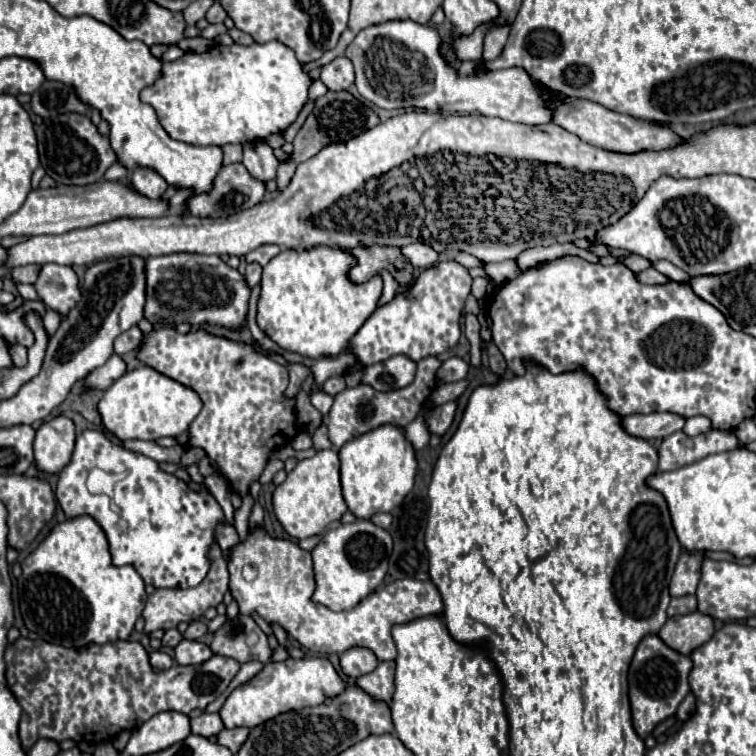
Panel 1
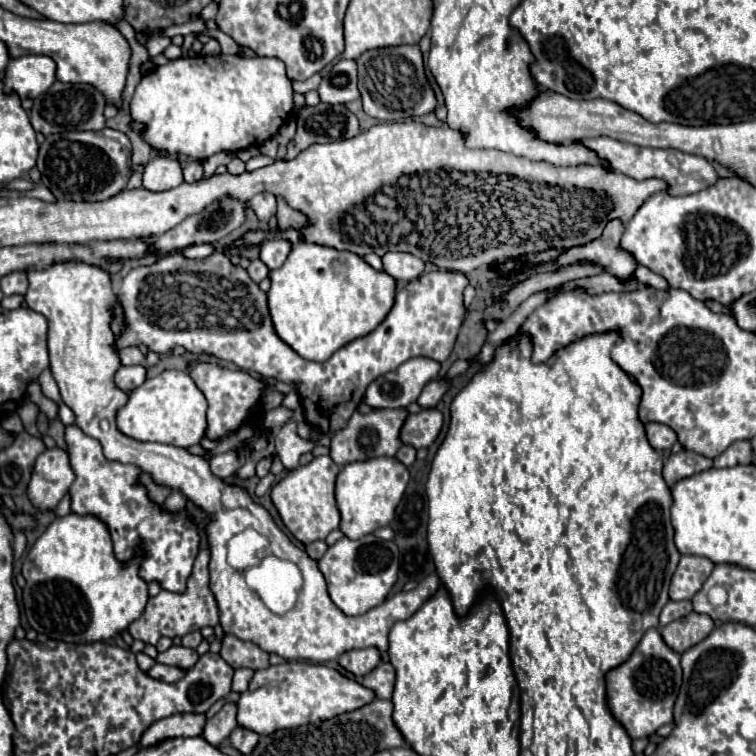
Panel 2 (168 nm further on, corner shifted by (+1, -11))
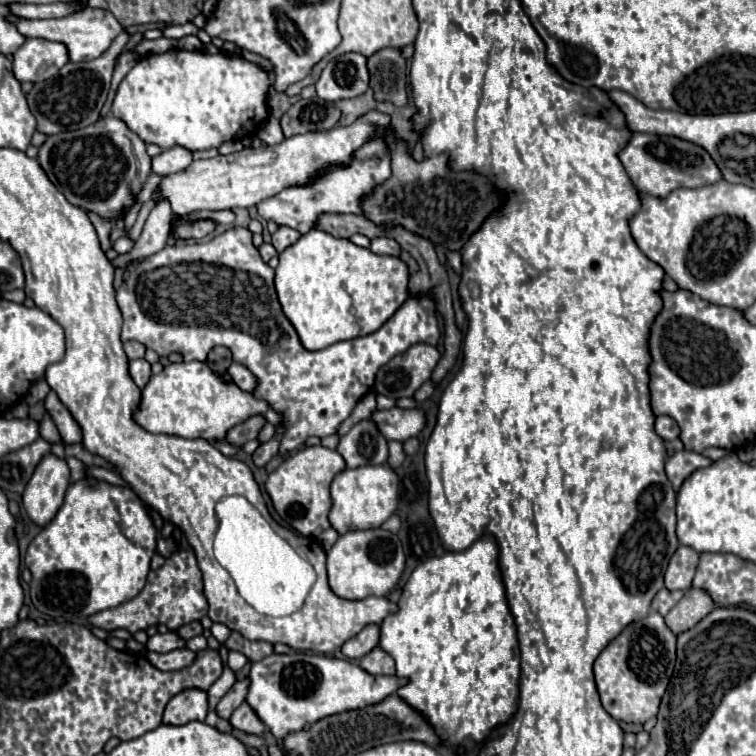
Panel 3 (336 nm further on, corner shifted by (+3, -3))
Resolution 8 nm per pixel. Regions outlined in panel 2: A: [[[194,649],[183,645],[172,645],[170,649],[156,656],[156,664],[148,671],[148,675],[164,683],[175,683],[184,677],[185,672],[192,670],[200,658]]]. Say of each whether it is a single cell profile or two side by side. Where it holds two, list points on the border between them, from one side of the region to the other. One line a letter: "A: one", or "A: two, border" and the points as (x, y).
A: two, border (157, 662), (177, 666), (184, 672)

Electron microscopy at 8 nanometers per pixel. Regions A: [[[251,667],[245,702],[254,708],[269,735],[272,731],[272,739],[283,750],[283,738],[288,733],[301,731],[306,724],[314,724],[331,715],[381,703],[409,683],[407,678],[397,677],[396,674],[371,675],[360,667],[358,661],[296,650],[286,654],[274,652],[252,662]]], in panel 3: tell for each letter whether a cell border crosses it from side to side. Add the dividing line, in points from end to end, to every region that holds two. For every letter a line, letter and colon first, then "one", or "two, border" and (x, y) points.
A: one

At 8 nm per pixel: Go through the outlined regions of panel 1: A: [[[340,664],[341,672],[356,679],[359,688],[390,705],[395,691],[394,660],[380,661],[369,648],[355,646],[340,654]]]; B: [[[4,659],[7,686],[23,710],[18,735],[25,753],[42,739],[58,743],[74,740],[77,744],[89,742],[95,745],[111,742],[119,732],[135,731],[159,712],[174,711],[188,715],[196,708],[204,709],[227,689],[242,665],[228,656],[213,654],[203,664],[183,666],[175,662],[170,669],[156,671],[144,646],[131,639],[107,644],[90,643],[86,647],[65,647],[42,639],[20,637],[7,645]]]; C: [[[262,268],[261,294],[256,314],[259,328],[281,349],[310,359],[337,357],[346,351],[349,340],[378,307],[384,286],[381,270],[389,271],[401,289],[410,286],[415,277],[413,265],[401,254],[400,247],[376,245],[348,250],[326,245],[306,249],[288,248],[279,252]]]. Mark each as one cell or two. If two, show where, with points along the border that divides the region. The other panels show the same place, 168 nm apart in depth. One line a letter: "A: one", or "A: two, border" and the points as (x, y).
A: two, border (379, 660), (371, 671), (355, 678)
B: one
C: two, border (347, 251), (356, 259), (348, 271), (351, 279), (360, 283), (379, 275)

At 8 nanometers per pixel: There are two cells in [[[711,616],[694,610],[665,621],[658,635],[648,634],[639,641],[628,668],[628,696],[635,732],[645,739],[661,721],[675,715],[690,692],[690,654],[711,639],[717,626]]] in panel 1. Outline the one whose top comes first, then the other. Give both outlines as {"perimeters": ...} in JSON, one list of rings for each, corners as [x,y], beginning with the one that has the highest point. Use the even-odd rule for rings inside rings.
{"perimeters":[[[[694,610],[683,616],[673,616],[665,621],[658,636],[673,650],[690,655],[695,648],[711,639],[717,626],[711,616]]],[[[648,634],[639,641],[628,668],[628,696],[635,732],[645,739],[661,721],[675,715],[679,705],[690,692],[690,655],[669,648],[658,635]]]]}

